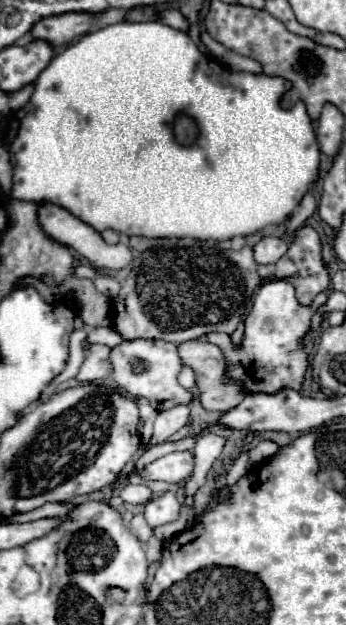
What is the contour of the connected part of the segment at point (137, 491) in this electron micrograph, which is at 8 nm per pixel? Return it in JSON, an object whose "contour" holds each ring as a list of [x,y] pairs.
{"contour":[[[124,485],[118,495],[126,501],[126,503],[146,503],[152,497],[152,491],[146,485]]]}

